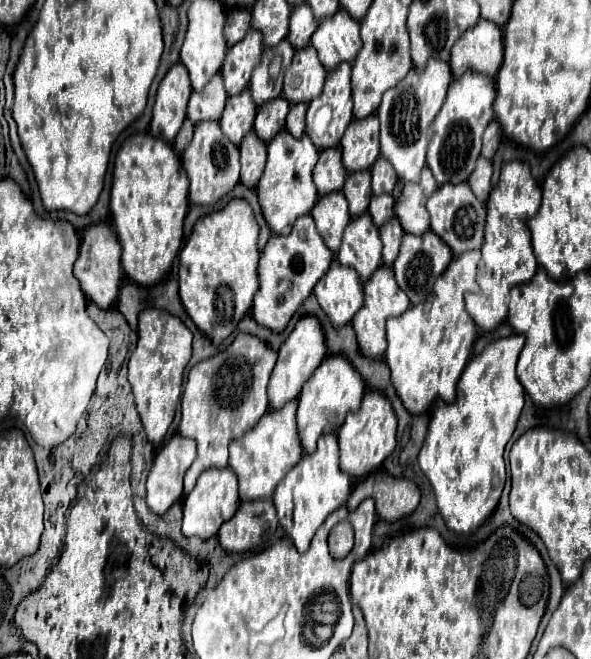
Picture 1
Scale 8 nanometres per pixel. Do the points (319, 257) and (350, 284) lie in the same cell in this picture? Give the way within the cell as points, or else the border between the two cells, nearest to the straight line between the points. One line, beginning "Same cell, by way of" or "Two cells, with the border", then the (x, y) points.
Two cells, with the border (313, 296), (314, 287), (330, 270), (330, 265), (335, 260)

